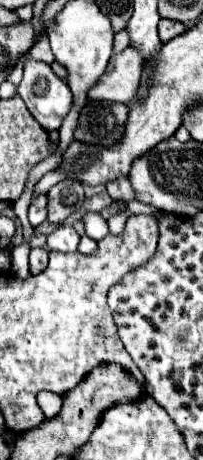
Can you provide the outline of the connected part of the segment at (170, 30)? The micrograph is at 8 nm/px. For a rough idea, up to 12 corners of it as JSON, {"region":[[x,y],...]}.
{"region":[[160,20],[160,40],[186,32],[186,26],[172,20]]}

